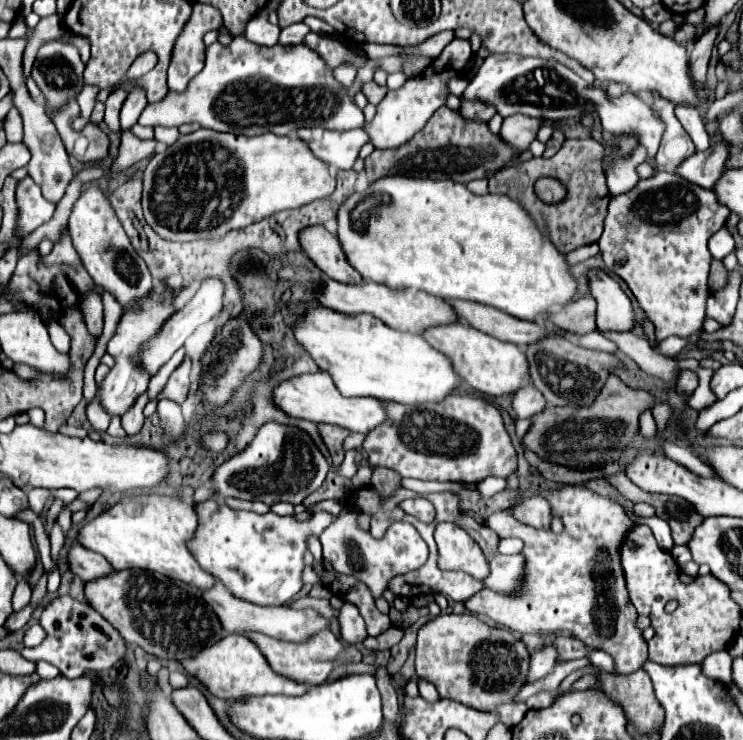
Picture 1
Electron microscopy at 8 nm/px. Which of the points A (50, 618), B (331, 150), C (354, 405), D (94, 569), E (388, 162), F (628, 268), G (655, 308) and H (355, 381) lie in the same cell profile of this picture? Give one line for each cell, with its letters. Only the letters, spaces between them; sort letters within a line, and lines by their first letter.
A
B
C
D
E
F G
H

